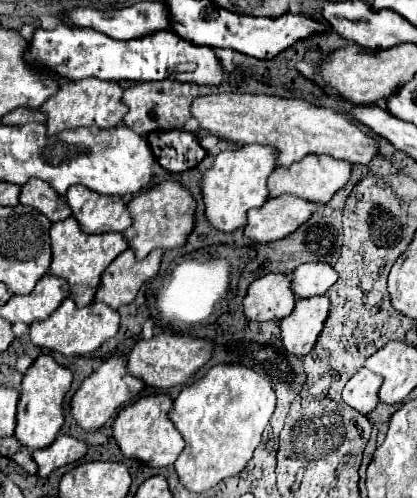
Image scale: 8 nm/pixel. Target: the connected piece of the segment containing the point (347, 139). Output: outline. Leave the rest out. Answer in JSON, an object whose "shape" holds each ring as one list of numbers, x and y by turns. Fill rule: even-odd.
{"shape":[[224,92,194,98,190,110,206,132,236,146,272,146,276,150,276,166,290,166,302,160,306,154,328,154,350,164,368,164,378,152,378,144,358,126,354,126,344,114,298,98]]}

